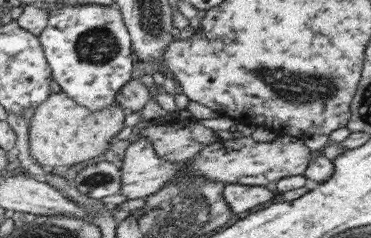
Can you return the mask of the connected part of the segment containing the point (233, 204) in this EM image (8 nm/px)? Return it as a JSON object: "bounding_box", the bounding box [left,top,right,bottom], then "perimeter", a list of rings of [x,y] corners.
{"bounding_box":[223,184,274,214],"perimeter":[[[229,184],[223,190],[223,198],[234,214],[251,210],[251,208],[271,200],[274,195],[272,187],[243,186],[243,184]]]}

